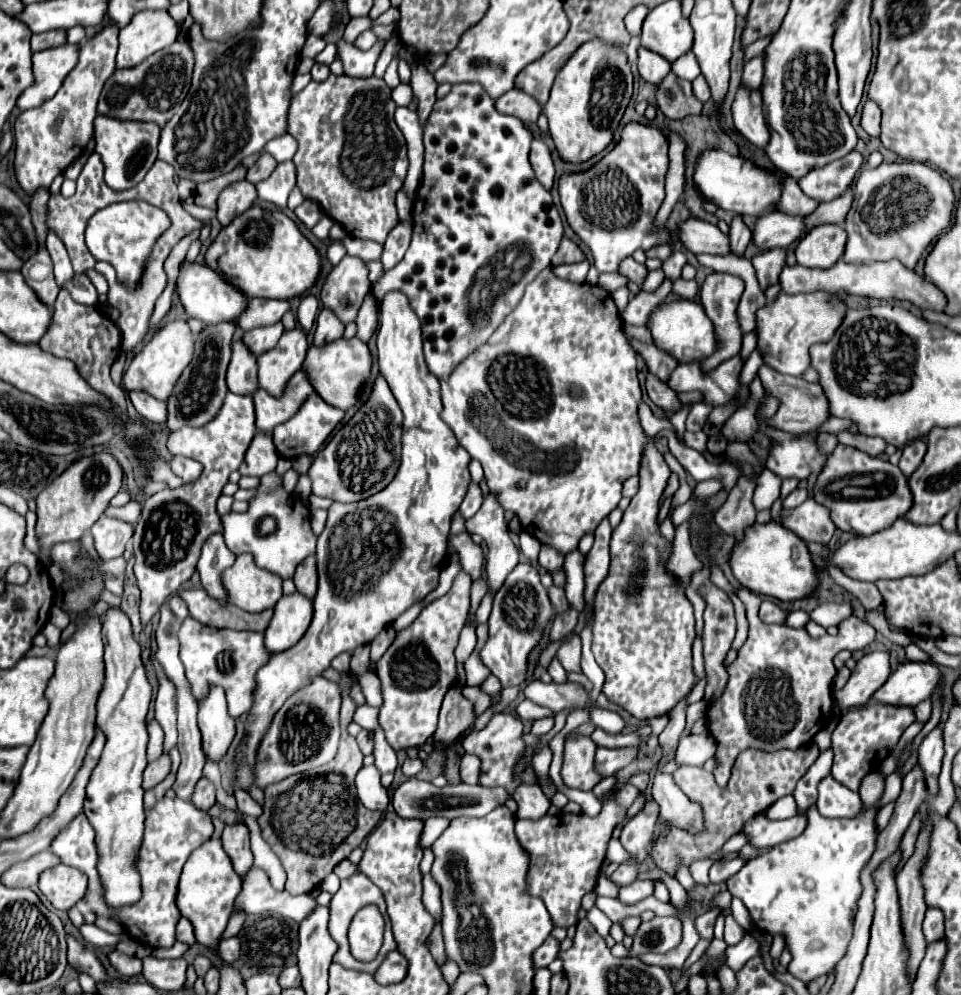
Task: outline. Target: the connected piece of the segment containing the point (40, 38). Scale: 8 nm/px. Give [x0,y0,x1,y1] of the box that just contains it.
[32,30,66,52]

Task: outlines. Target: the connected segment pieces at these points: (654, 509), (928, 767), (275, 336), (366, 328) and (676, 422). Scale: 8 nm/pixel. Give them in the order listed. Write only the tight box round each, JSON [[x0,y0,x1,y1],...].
[[592,438,696,720],[918,726,944,794],[242,322,284,356],[356,294,378,342],[670,404,690,440]]

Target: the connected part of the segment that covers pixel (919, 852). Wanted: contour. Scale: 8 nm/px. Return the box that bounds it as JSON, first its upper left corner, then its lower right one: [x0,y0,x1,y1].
[896,822,930,976]

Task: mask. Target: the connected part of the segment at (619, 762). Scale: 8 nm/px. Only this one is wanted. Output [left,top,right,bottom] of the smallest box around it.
[595,746,641,778]

